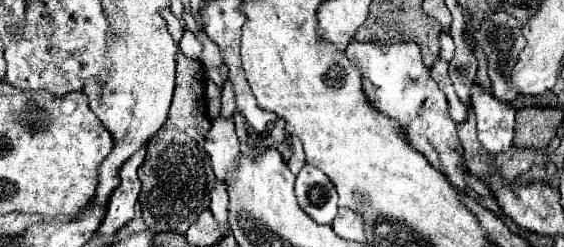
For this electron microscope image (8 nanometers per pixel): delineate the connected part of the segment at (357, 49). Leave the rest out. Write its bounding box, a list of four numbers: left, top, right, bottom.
[346,40,468,192]

